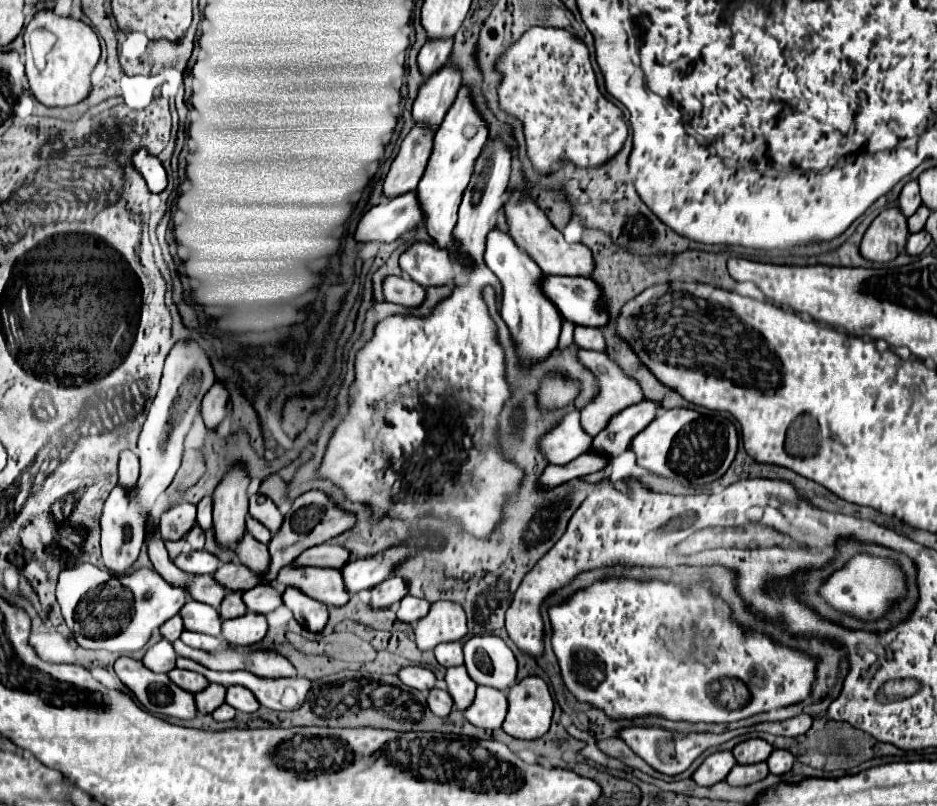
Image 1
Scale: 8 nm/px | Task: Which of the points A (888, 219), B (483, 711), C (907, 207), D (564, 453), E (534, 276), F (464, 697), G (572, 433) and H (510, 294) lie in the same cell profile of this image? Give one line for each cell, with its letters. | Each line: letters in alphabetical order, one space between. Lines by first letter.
A
B
C
D G
E H
F

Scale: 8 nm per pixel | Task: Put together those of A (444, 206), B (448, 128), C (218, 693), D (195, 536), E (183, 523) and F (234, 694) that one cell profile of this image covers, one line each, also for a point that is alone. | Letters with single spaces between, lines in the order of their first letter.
A B
C
D
E
F

